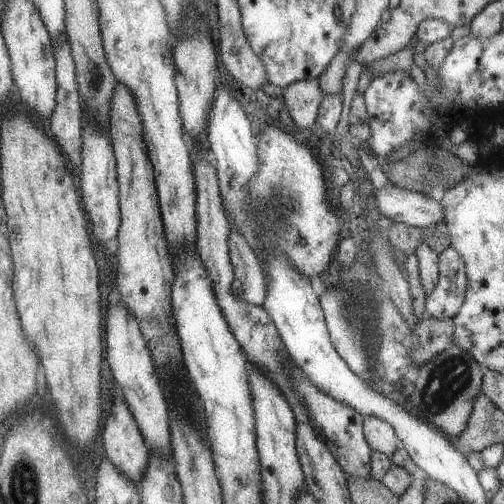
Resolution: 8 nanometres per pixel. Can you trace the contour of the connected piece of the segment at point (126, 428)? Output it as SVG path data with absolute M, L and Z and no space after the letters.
M118 391L112 402L110 416L104 420L102 442L106 456L113 465L137 486L147 470L150 448L145 443L140 427L128 403Z

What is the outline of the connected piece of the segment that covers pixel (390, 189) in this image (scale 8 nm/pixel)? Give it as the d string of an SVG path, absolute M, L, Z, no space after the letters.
M390 182L382 189L376 189L374 194L378 212L394 223L404 223L423 229L434 223L443 222L444 207L425 194Z

